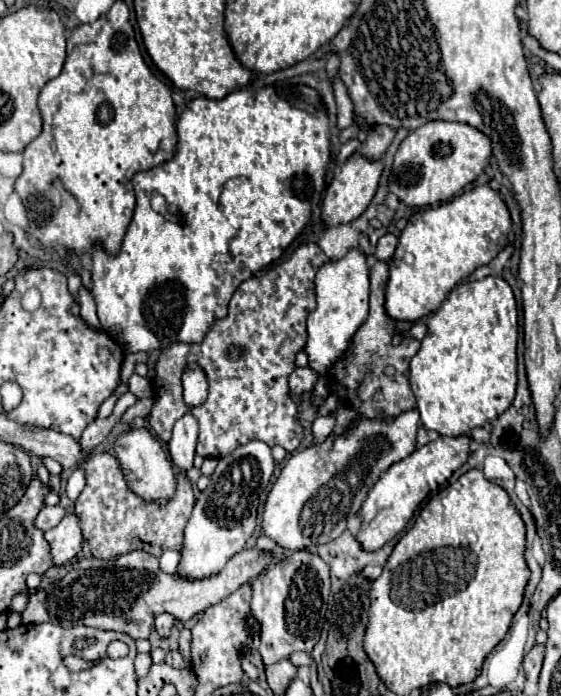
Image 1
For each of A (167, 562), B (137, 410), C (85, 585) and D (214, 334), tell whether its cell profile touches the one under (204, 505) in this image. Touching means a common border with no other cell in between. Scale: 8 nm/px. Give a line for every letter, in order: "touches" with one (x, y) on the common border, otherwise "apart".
A: touches (179, 561)
B: apart
C: touches (212, 574)
D: touches (244, 444)

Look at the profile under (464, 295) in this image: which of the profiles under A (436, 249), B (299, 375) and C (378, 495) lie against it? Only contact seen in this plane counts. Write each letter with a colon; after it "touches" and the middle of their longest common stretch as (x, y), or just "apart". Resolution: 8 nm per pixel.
A: touches (446, 296)
B: apart
C: touches (455, 436)

